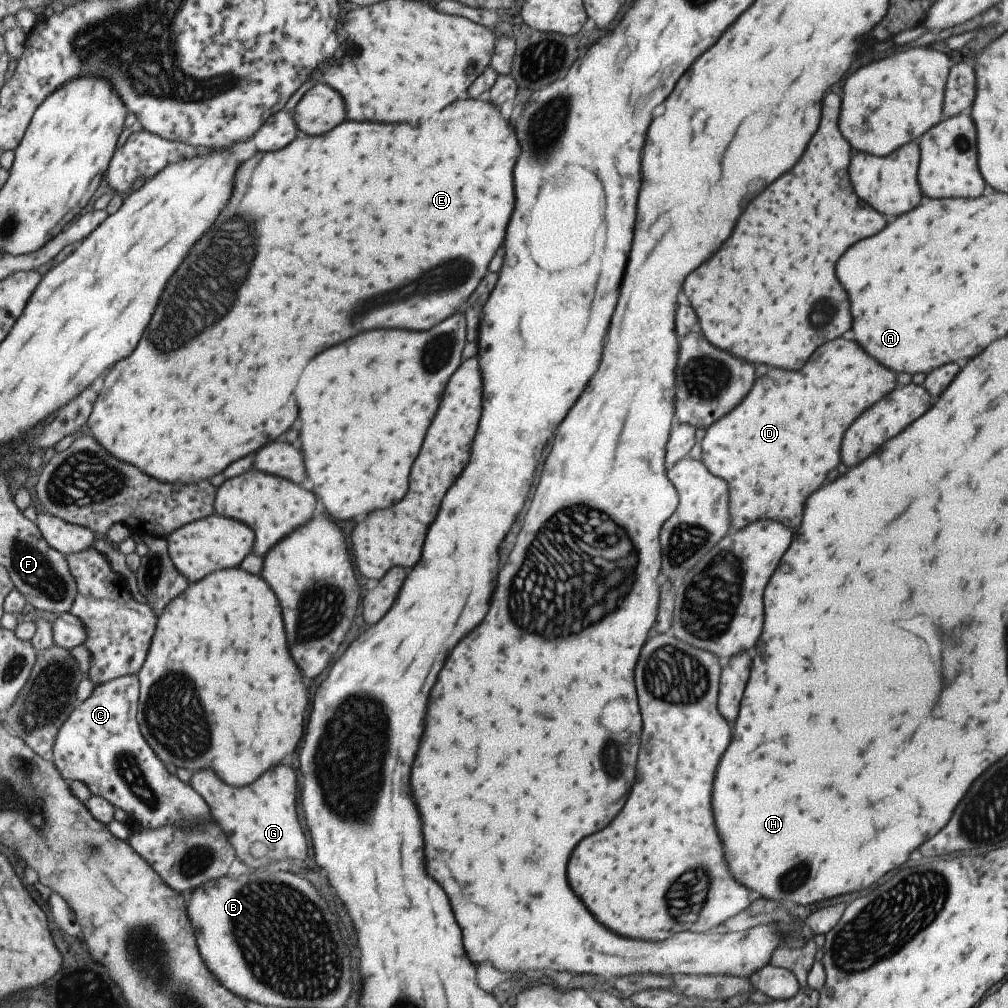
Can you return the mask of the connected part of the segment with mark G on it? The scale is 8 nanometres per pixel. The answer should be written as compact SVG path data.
M279 764L277 768L265 772L261 780L255 780L255 784L253 786L249 784L247 788L227 786L209 770L201 770L195 774L191 772L186 783L203 798L203 802L209 808L210 816L217 822L233 847L234 856L250 870L255 868L267 870L271 862L285 858L305 860L307 842L295 812L297 776L291 768Z

